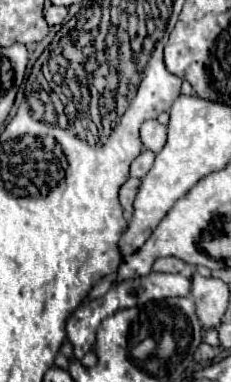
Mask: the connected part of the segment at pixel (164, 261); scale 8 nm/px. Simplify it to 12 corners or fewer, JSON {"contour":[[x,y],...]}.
{"contour":[[157,258],[155,272],[179,272],[183,264],[177,258]]}

